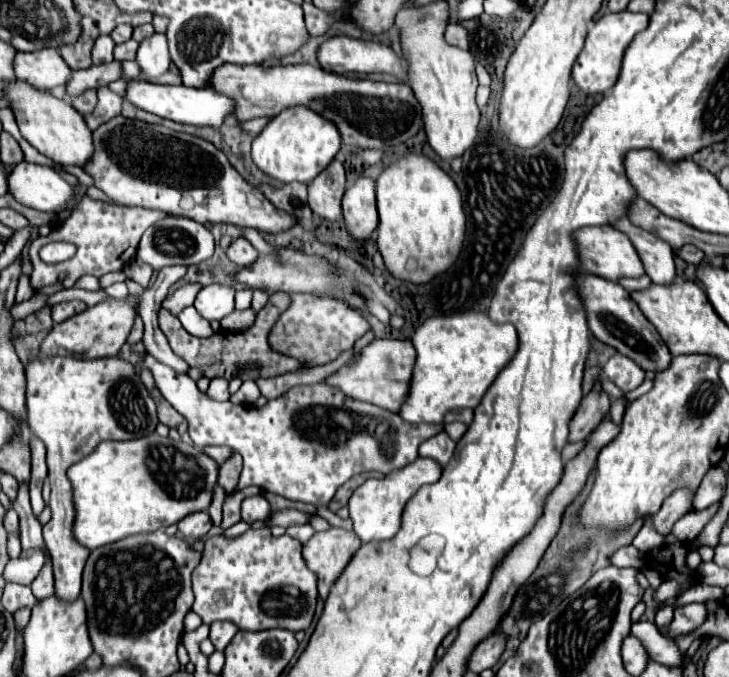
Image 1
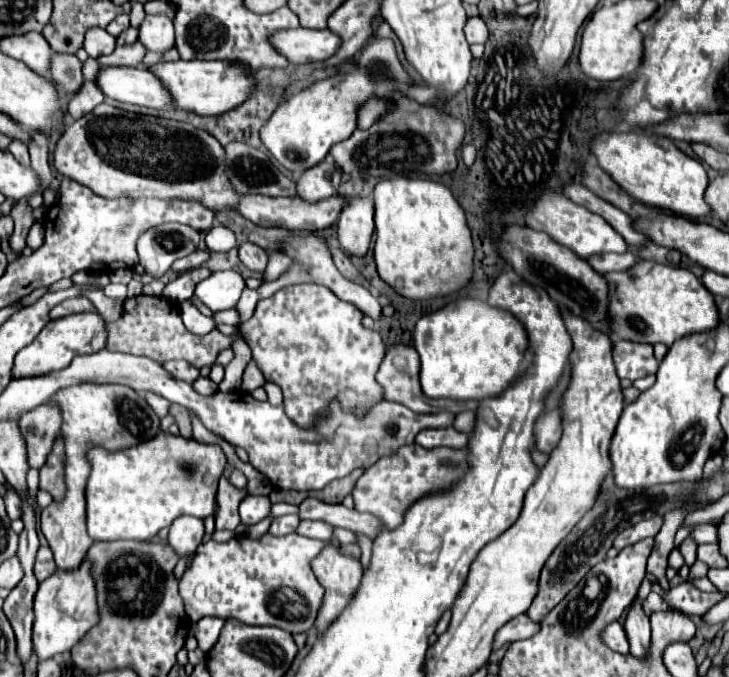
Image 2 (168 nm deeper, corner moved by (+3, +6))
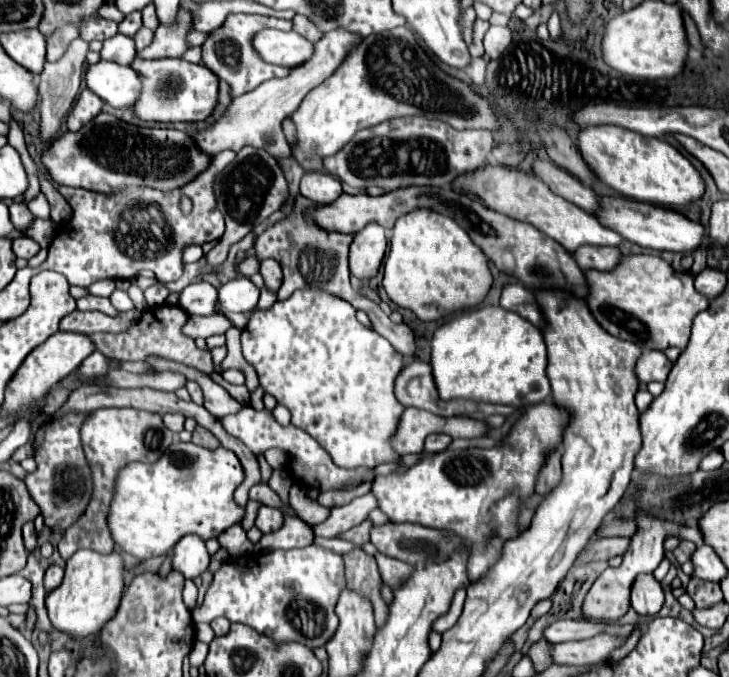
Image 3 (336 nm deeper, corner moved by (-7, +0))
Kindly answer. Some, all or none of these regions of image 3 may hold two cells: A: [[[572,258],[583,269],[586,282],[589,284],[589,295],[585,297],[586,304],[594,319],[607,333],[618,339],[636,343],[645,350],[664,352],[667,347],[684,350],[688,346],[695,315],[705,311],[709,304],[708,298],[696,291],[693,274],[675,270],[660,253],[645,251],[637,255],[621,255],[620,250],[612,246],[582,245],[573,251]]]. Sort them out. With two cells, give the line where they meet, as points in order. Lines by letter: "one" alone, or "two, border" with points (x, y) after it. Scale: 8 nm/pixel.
A: two, border (621, 255), (618, 262), (608, 269), (589, 268), (583, 271)

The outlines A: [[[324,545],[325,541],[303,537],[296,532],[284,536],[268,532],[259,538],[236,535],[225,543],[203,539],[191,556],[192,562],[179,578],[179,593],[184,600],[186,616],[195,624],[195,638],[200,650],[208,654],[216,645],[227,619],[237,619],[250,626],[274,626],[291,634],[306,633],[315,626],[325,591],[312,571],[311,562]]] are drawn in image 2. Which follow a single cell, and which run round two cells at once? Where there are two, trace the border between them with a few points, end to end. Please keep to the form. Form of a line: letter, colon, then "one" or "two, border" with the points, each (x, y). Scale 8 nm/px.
A: two, border (225, 620), (220, 616), (206, 615), (194, 623)

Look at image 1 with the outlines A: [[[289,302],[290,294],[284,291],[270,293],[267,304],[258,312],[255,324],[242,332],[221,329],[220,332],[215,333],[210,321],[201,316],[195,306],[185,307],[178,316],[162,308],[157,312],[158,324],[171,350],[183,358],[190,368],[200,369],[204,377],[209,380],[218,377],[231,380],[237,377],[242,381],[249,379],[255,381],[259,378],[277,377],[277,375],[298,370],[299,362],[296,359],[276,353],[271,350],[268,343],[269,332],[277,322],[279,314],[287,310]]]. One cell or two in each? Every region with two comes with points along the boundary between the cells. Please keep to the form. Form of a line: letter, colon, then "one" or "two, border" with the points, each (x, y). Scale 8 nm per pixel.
A: two, border (178, 316), (182, 326), (195, 336), (205, 337), (215, 333)

